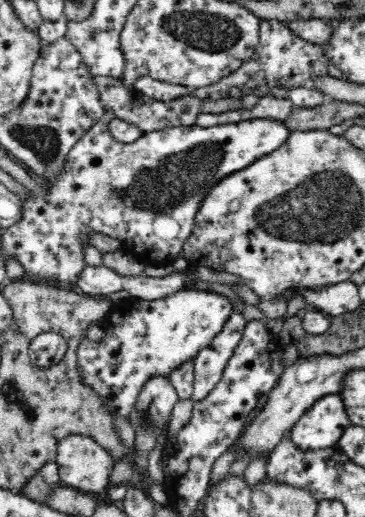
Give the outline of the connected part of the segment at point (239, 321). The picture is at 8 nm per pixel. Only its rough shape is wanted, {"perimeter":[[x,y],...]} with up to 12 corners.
{"perimeter":[[234,311],[193,360],[191,395],[200,401],[216,387],[246,323]]}

